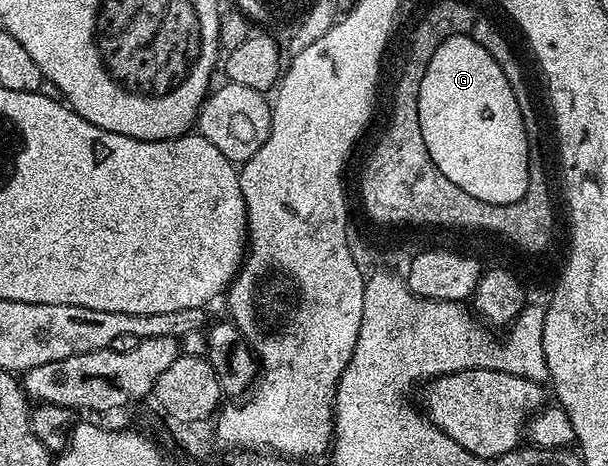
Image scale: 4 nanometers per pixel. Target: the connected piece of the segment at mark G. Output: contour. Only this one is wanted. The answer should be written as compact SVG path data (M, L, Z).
M454 34L441 43L433 52L433 56L425 68L425 76L421 80L419 89L421 136L425 136L425 148L429 148L429 156L433 160L433 164L437 164L441 176L449 176L449 180L453 180L453 184L457 184L457 188L461 188L461 192L469 192L469 196L490 206L511 206L515 202L520 202L527 195L527 189L531 187L533 173L531 146L527 143L527 126L523 123L523 110L519 107L519 102L521 102L520 95L515 94L513 88L509 88L509 80L505 76L505 72L501 72L501 64L497 64L497 60L493 60L489 51L480 42L470 38L468 34Z

